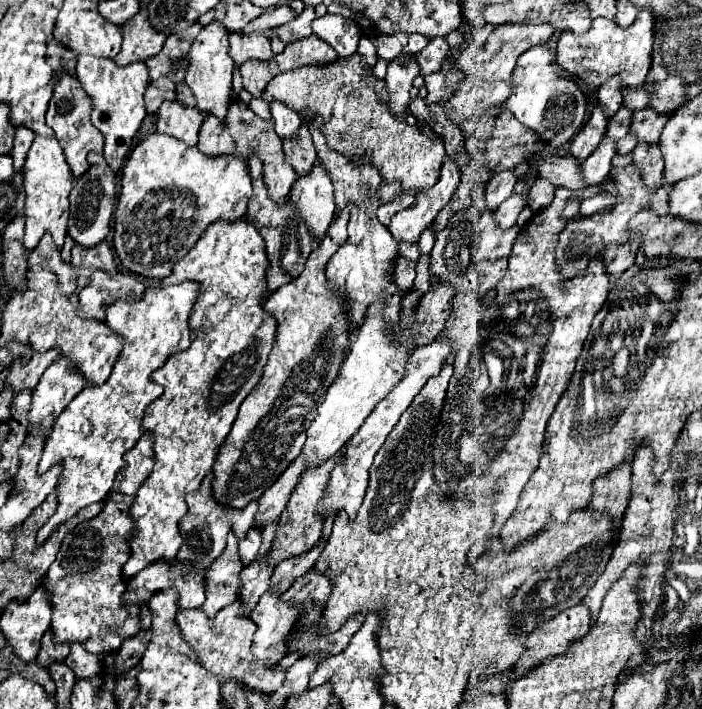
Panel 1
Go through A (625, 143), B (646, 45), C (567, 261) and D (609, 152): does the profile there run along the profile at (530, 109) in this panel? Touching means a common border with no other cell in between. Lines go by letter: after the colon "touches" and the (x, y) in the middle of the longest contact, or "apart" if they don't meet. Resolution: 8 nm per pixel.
A: apart
B: touches (561, 69)
C: apart
D: apart

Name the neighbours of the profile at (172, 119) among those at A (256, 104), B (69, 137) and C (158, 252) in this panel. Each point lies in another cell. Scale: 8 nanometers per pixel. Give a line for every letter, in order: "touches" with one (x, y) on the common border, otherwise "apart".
A: apart
B: apart
C: touches (177, 138)

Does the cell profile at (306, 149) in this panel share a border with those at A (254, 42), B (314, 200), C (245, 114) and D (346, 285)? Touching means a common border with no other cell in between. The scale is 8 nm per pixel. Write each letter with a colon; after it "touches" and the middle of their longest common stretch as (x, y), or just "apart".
A: apart
B: touches (309, 170)
C: touches (288, 161)
D: touches (312, 141)

